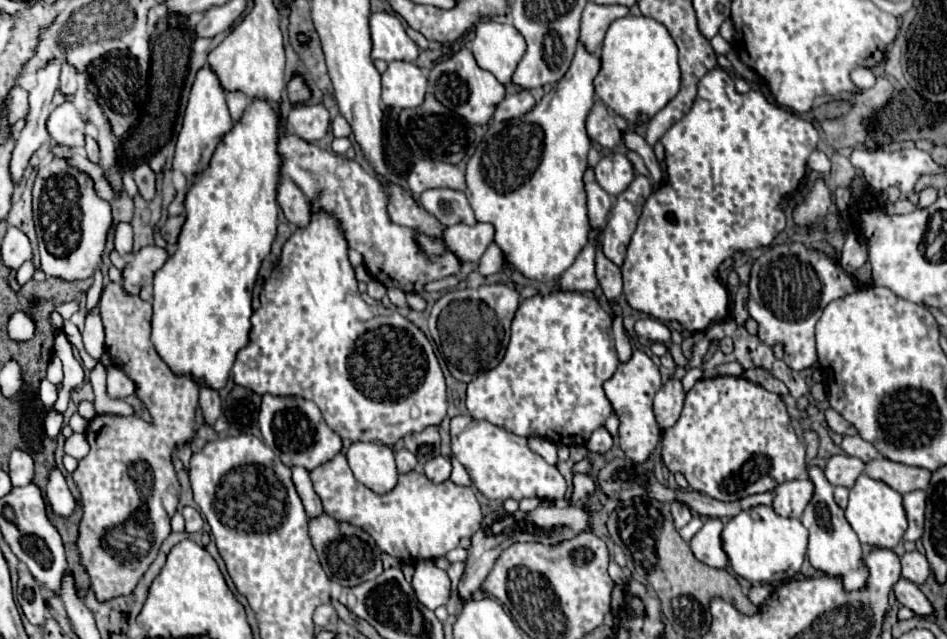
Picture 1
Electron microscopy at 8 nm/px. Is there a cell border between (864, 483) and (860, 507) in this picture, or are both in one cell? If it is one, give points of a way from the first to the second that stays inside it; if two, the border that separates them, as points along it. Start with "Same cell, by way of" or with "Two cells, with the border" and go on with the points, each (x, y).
Same cell, by way of (866, 495)

